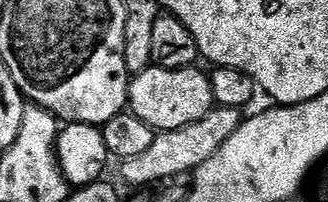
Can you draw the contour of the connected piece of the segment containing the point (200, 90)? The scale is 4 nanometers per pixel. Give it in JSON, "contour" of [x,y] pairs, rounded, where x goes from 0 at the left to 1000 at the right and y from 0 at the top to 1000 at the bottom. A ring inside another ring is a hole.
{"contour":[[[457,332],[412,366],[390,431],[390,540],[433,609],[491,658],[567,629],[616,589],[652,530],[646,495],[646,391],[610,332],[570,342],[482,342]]]}

